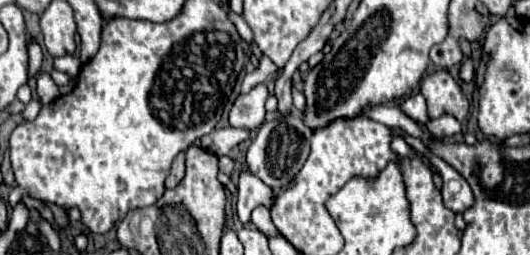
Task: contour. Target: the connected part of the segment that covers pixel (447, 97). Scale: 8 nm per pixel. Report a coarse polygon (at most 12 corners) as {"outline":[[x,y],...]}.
{"outline":[[446,70],[426,76],[420,94],[430,120],[468,114],[460,82]]}

